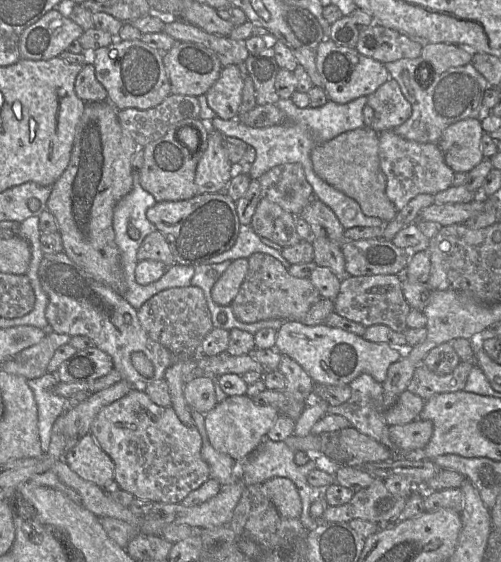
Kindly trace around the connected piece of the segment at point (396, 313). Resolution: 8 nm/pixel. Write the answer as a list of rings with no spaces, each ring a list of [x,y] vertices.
[[[399,275],[350,276],[341,281],[334,305],[334,311],[338,315],[360,323],[366,328],[373,325],[386,325],[401,333],[408,328],[406,318],[412,310],[404,298],[402,276]]]

